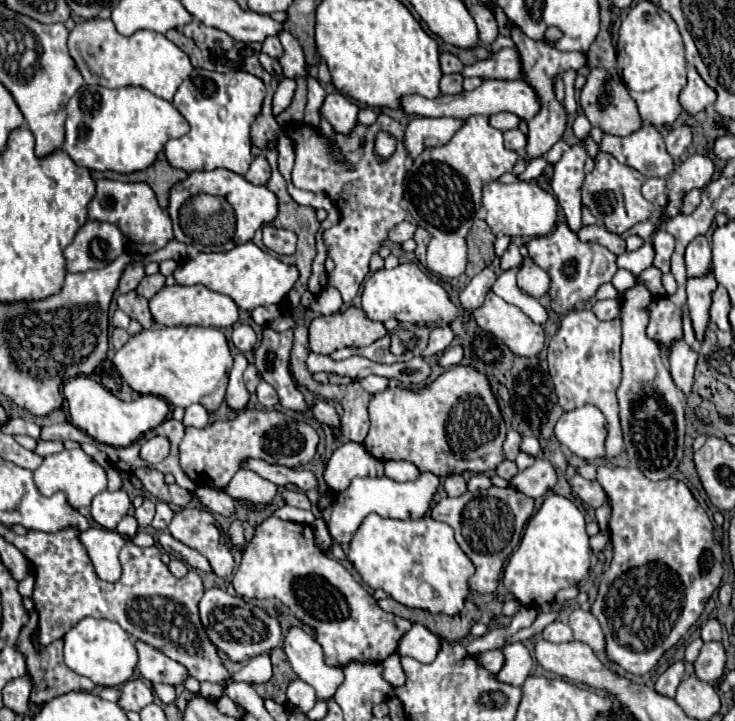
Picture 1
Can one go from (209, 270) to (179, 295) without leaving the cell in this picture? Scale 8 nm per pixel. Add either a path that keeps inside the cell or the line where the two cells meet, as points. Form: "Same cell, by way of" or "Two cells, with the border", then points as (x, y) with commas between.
Two cells, with the border (176, 284), (180, 286), (202, 285), (206, 286), (208, 290), (218, 292), (218, 294), (225, 294), (234, 300), (241, 313)

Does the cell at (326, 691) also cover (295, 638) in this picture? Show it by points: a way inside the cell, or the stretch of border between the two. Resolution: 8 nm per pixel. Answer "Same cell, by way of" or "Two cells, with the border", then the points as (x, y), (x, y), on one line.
Same cell, by way of (314, 663)

